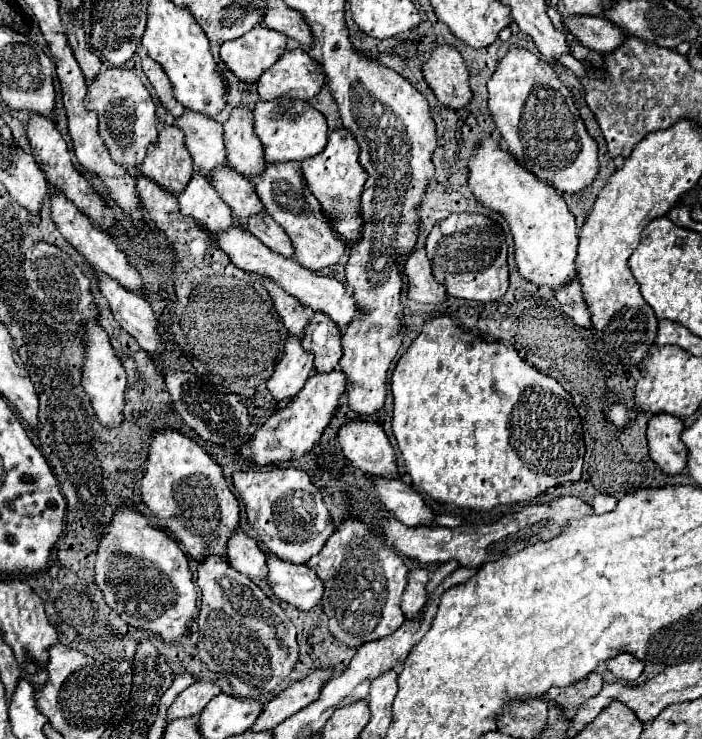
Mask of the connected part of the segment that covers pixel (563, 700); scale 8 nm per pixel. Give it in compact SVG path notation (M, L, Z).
M591 672L581 682L575 682L567 688L549 690L547 698L555 700L565 710L567 718L573 718L573 714L577 714L579 706L585 704L589 698L597 696L597 692L601 692L601 688L603 688L603 676L599 672Z

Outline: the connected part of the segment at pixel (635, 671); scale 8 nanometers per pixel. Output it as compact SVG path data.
M621 652L617 654L615 658L609 658L607 660L607 668L617 676L617 678L623 678L623 680L637 680L643 672L643 662L637 660L633 654L629 652Z

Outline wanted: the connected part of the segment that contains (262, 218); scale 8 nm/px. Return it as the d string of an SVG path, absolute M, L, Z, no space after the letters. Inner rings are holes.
M257 214L251 216L247 220L247 230L259 238L267 248L271 248L273 252L285 256L285 258L293 258L295 250L293 244L289 242L289 236L285 234L285 230L273 220L269 218L269 214Z

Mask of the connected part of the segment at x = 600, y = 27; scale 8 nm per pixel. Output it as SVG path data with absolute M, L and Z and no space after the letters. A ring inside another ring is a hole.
M567 16L565 26L583 46L599 54L611 54L627 36L613 22L599 16Z

